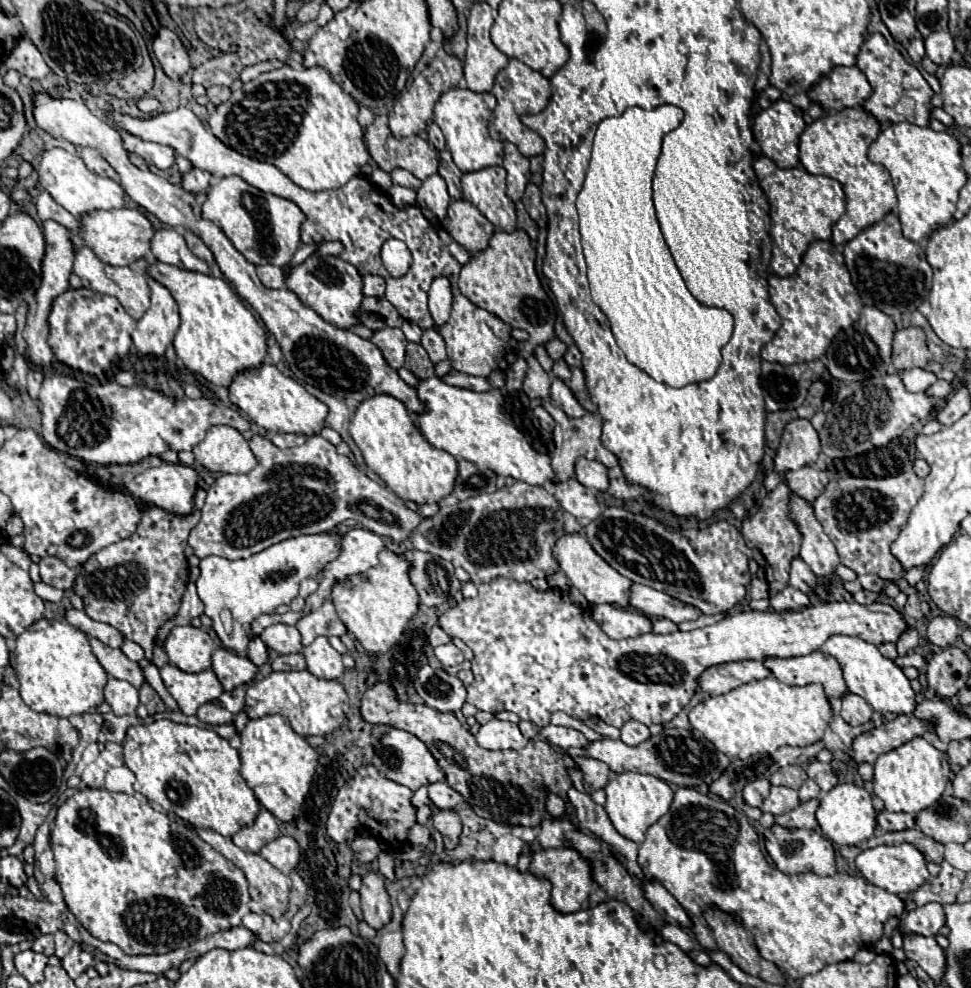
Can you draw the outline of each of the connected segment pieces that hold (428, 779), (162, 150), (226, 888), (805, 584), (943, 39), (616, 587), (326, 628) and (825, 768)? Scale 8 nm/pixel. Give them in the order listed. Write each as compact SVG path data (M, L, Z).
M389 729L381 739L379 745L375 749L375 757L373 757L373 767L379 771L381 777L391 779L395 783L401 783L405 787L409 787L411 791L417 791L423 785L429 785L433 781L441 781L443 773L437 767L437 761L433 759L433 755L425 749L425 745L411 733L407 731L399 731L399 729Z
M137 141L135 153L141 155L149 165L155 165L157 169L169 169L175 163L175 151L165 145L157 145L151 141Z
M83 789L77 791L71 799L67 799L55 817L55 827L51 831L51 845L55 851L55 879L63 889L65 903L69 911L77 917L77 921L97 939L115 943L121 947L127 955L153 955L153 953L169 953L177 947L189 947L191 943L205 939L213 933L231 929L241 923L241 917L249 913L249 891L247 891L247 879L229 859L219 855L211 845L207 845L203 839L199 839L191 829L187 829L183 823L171 821L167 815L155 811L147 799L141 799L137 795L127 793L111 793L107 789Z
M795 557L791 561L791 569L789 569L789 585L793 585L795 589L801 589L803 593L811 595L813 587L817 585L817 577L815 573L809 569L809 565L805 565L805 561L801 561L799 557Z
M947 31L931 33L925 39L925 51L927 51L927 57L933 63L937 63L937 65L949 65L951 63L951 55L955 53L953 37Z
M567 533L563 537L559 537L555 541L553 547L553 555L561 567L561 571L567 575L567 579L571 581L573 587L577 587L587 601L591 603L611 603L611 605L619 605L619 607L627 607L629 599L629 585L631 581L627 577L621 577L609 563L605 563L589 545L587 537L581 533Z
M325 601L319 609L303 615L297 621L295 627L301 633L301 645L303 647L311 645L313 639L319 637L319 635L325 635L325 637L337 635L337 637L341 637L341 635L347 633L345 625L337 617L337 611L335 611L335 607L333 607L331 601Z
M813 761L811 765L809 765L809 769L807 769L807 775L809 775L809 779L813 779L819 787L821 787L821 791L831 791L837 783L839 783L839 779L837 779L837 775L835 775L835 769L829 765L829 763L821 763L821 761Z

